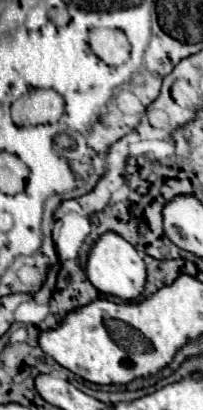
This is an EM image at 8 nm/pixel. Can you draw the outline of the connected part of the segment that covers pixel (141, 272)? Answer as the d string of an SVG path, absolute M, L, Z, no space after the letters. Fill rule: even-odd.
M105 232L97 238L89 252L87 260L87 278L89 282L103 294L113 294L123 300L133 300L143 292L145 282L145 262L135 250L133 244L129 244L125 238L121 238L115 232Z

